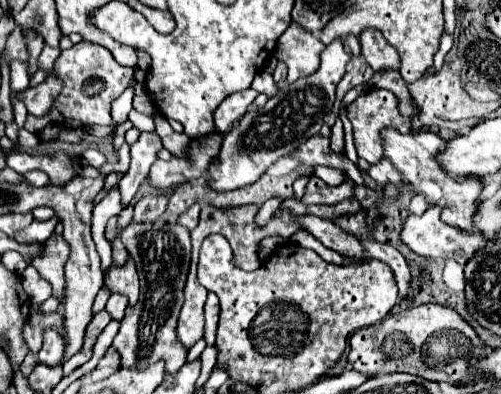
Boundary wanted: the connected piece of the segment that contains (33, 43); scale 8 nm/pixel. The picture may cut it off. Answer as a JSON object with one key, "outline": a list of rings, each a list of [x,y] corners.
{"outline":[[[24,30],[24,34],[26,34],[26,40],[28,40],[28,52],[30,52],[30,60],[28,60],[30,62],[30,74],[34,74],[38,70],[36,58],[44,48],[44,40],[42,40],[40,34],[34,34],[32,30]]]}

